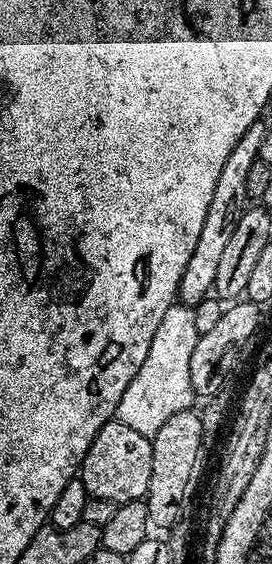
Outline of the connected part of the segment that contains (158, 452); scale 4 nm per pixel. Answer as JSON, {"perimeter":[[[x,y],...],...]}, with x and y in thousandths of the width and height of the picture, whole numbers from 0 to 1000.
{"perimeter":[[[710,725],[643,732],[643,739],[607,748],[585,768],[570,768],[555,777],[555,860],[529,888],[551,929],[566,936],[629,938],[654,924],[684,918],[680,904],[706,895],[710,876],[739,856],[739,812],[761,798],[739,738]]]}

